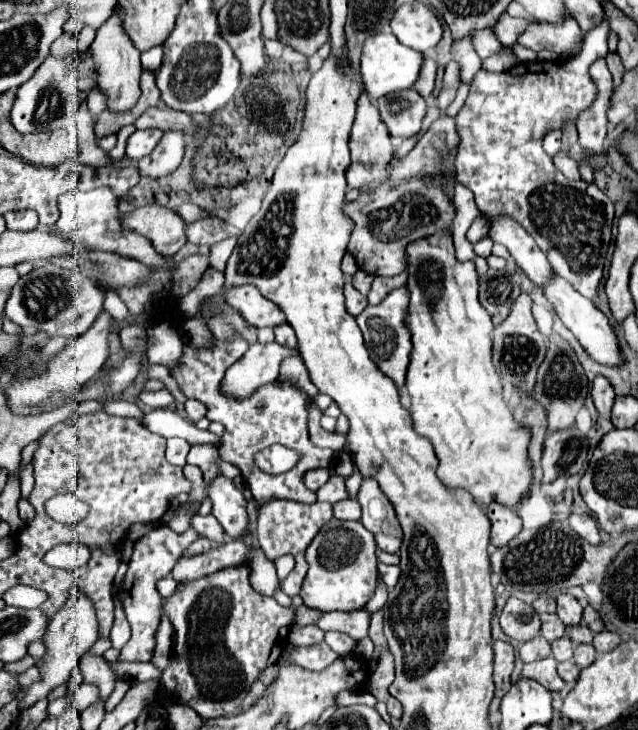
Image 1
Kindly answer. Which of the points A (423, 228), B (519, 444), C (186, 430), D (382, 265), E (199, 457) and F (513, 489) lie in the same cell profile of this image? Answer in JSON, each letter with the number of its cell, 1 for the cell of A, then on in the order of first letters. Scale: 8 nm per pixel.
{"A":1,"B":2,"C":3,"D":1,"E":4,"F":2}

